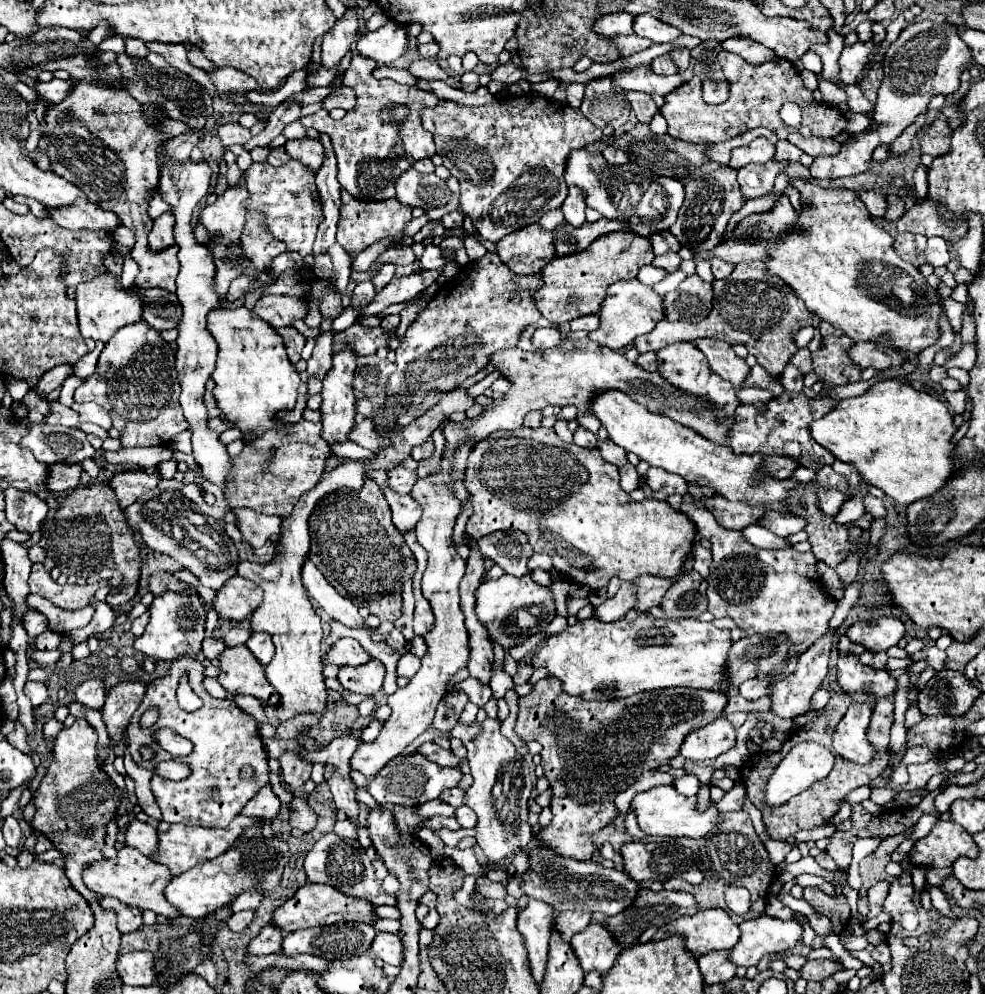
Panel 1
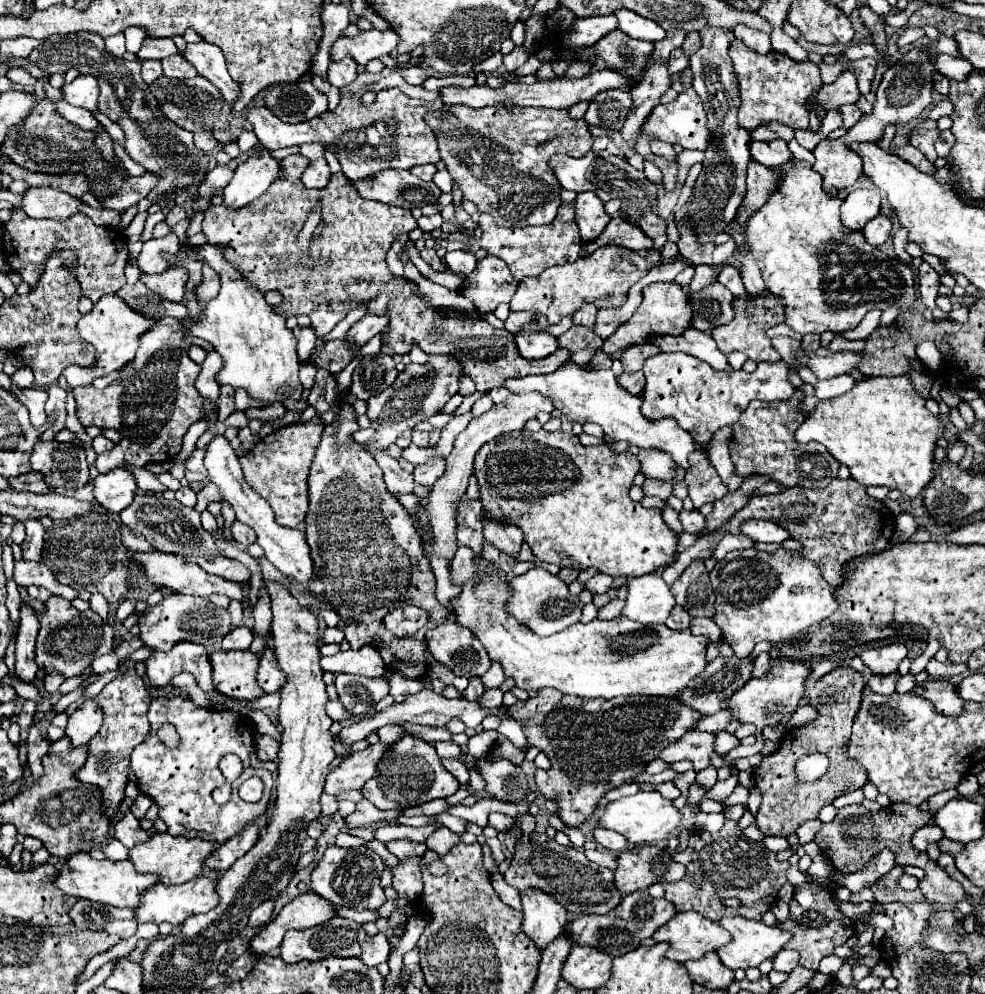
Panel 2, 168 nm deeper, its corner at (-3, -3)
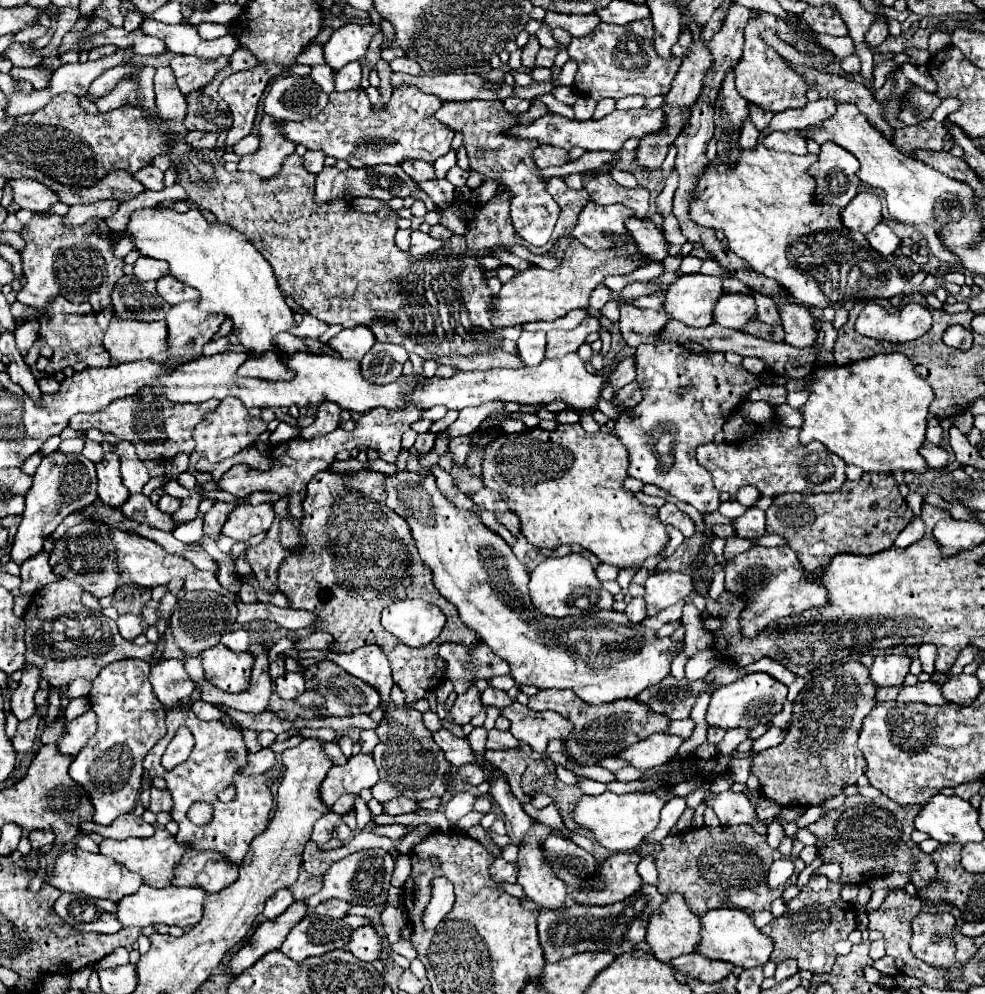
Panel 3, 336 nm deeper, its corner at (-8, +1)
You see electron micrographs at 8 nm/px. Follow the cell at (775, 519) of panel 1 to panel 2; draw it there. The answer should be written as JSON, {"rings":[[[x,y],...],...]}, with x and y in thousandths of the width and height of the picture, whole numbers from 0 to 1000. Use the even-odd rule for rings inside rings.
{"rings":[[[757,523],[757,527],[753,527],[753,537],[763,541],[765,545],[794,547],[796,543],[802,541],[802,535],[798,535],[794,529],[790,529],[782,523]]]}

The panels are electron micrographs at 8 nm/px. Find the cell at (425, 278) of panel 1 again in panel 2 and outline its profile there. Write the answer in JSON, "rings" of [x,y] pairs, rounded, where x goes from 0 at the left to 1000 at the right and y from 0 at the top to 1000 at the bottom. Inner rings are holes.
{"rings":[[[372,316],[355,330],[351,342],[355,342],[355,346],[372,346],[378,338],[386,336],[392,328],[394,328],[394,318]]]}

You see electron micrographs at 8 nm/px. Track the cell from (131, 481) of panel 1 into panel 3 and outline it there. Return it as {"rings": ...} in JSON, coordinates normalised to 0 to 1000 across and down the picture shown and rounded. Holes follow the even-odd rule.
{"rings":[[[117,455],[107,457],[98,467],[98,481],[101,481],[101,503],[109,509],[121,511],[125,503],[129,503],[131,493],[123,485],[123,475],[121,475],[121,459]]]}

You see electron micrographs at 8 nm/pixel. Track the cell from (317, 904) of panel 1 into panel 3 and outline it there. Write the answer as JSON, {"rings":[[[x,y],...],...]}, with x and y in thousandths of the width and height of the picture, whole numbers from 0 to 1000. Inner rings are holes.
{"rings":[[[299,907],[299,909],[295,909],[295,913],[291,918],[287,918],[287,922],[281,922],[279,926],[269,926],[267,930],[263,930],[261,936],[257,938],[257,942],[253,944],[253,948],[232,966],[228,978],[235,982],[243,982],[251,974],[255,974],[269,958],[281,956],[287,950],[293,936],[299,930],[304,930],[304,926],[310,920],[312,920],[310,909]]]}

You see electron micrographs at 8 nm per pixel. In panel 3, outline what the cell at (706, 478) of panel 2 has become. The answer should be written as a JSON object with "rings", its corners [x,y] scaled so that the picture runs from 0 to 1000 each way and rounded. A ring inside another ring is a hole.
{"rings":[[[781,425],[766,433],[762,441],[752,445],[732,445],[714,447],[708,451],[708,463],[714,471],[724,477],[724,487],[730,495],[740,495],[746,499],[750,491],[762,487],[773,499],[791,499],[797,495],[811,497],[834,497],[848,495],[858,485],[858,465],[846,455],[821,455],[819,449],[811,447],[811,435],[799,431],[793,425]]]}

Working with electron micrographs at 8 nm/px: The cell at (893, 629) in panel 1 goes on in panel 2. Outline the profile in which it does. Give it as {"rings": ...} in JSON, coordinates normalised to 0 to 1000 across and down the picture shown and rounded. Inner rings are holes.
{"rings":[[[906,646],[893,652],[879,652],[875,654],[873,662],[881,670],[885,678],[904,678],[912,674],[914,664],[920,660],[920,648],[918,646]]]}

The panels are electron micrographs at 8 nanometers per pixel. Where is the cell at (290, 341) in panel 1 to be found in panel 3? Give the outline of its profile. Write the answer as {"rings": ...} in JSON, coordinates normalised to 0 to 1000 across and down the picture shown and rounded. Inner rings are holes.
{"rings":[[[310,316],[308,324],[304,328],[299,328],[299,330],[295,330],[293,334],[297,338],[306,338],[306,340],[324,340],[330,332],[332,332],[332,328],[326,322],[320,322],[318,318]]]}

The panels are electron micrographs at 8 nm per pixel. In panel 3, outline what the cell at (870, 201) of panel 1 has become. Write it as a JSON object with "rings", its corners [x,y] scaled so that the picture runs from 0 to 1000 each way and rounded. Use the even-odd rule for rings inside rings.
{"rings":[[[872,193],[854,213],[854,223],[864,233],[882,235],[894,223],[892,199],[884,193]]]}

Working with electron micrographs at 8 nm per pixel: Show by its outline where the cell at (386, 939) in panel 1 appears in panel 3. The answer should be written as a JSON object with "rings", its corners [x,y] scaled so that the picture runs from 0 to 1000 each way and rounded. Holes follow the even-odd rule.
{"rings":[[[375,930],[360,934],[352,950],[352,956],[369,968],[381,968],[383,964],[387,964],[387,954],[389,946]]]}

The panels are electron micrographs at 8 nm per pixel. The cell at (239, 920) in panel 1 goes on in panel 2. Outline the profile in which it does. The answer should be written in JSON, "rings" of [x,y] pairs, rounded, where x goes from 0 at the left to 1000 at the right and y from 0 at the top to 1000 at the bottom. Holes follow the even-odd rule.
{"rings":[[[278,905],[266,907],[266,909],[264,909],[262,913],[258,913],[258,918],[254,920],[252,932],[254,932],[254,934],[264,934],[264,932],[268,932],[268,930],[274,926],[274,922],[276,922],[276,913],[278,913]]]}

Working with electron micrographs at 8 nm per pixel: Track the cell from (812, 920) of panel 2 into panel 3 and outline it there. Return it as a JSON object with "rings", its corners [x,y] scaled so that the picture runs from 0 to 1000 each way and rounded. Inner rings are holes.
{"rings":[[[825,881],[823,887],[813,893],[811,901],[799,907],[797,920],[793,924],[785,924],[779,932],[773,934],[773,938],[779,940],[787,950],[787,956],[783,960],[783,966],[787,970],[805,964],[809,966],[811,974],[825,980],[844,978],[850,964],[846,950],[850,946],[858,946],[862,938],[868,936],[868,926],[864,926],[868,922],[868,913],[862,907],[854,905],[854,893],[854,889],[844,887],[840,881]]]}

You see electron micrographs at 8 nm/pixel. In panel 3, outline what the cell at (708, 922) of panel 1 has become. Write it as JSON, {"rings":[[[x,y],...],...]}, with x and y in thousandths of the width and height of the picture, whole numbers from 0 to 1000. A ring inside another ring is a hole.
{"rings":[[[681,899],[659,922],[655,946],[669,968],[699,960],[710,950],[710,922],[697,913],[693,901]]]}

